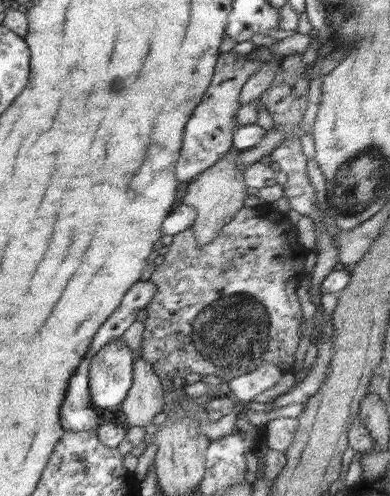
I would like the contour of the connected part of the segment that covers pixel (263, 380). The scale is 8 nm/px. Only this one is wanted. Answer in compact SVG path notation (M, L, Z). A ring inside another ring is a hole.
M265 362L256 370L228 381L230 397L239 404L248 403L258 394L276 386L286 372L288 370L282 371L275 364Z

